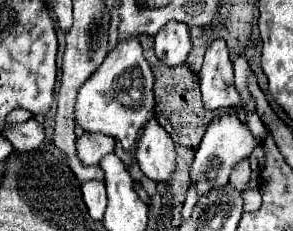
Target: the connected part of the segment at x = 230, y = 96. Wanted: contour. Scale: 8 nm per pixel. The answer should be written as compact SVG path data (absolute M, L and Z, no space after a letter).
M224 40L210 44L204 56L202 70L198 72L204 106L208 110L240 106L242 98L234 88L234 70Z

